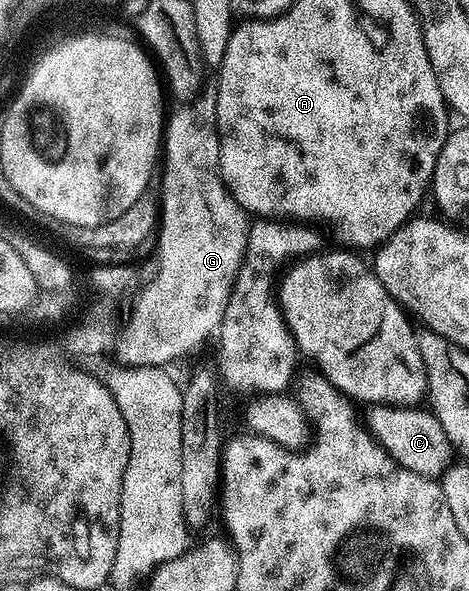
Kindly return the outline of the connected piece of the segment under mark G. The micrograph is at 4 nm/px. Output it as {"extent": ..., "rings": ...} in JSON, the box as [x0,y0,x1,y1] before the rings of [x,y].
{"extent":[113,90,249,368],"rings":[[[204,90],[202,93],[195,96],[194,99],[184,102],[182,105],[176,106],[179,107],[176,109],[175,112],[170,112],[169,118],[166,120],[165,123],[165,134],[163,136],[163,146],[161,148],[161,175],[163,171],[163,187],[161,186],[161,218],[159,220],[159,225],[157,228],[157,243],[159,239],[159,272],[156,273],[155,276],[150,276],[150,279],[147,282],[144,282],[141,290],[134,296],[135,299],[135,308],[131,311],[131,320],[128,321],[124,327],[121,327],[121,330],[118,332],[117,338],[115,340],[115,344],[113,346],[113,356],[115,355],[115,363],[125,366],[125,367],[162,367],[166,368],[168,365],[167,363],[171,363],[174,359],[179,359],[182,355],[187,355],[190,351],[195,351],[198,349],[199,346],[202,345],[203,342],[206,341],[207,338],[214,336],[219,329],[219,323],[223,320],[223,314],[225,313],[225,305],[229,301],[229,297],[231,296],[231,290],[235,285],[235,278],[239,275],[239,270],[243,265],[243,258],[247,253],[247,233],[249,230],[249,215],[248,212],[244,211],[242,207],[239,206],[239,202],[234,199],[231,195],[231,190],[227,188],[227,184],[223,182],[223,173],[220,170],[219,166],[219,158],[221,157],[221,145],[219,144],[219,121],[217,119],[217,95],[214,90],[207,91]]]}

